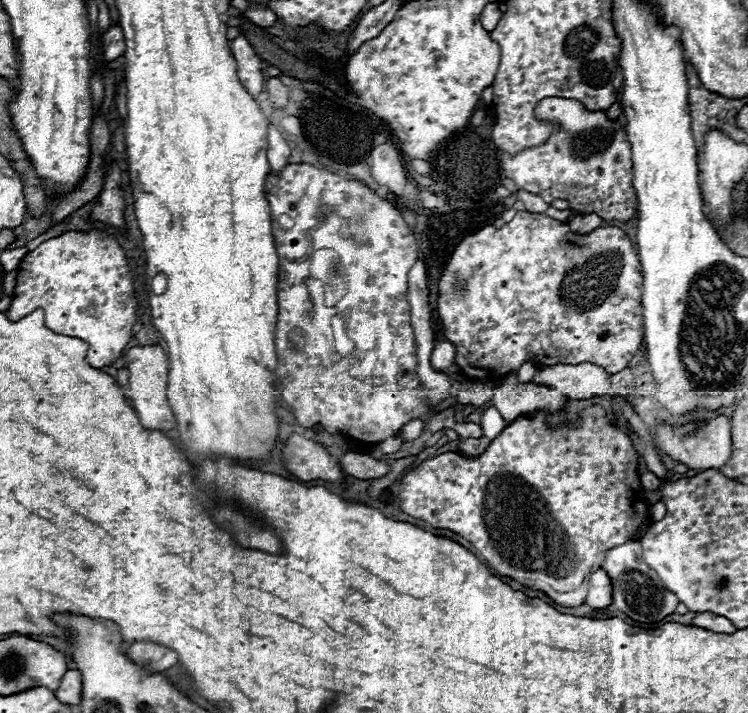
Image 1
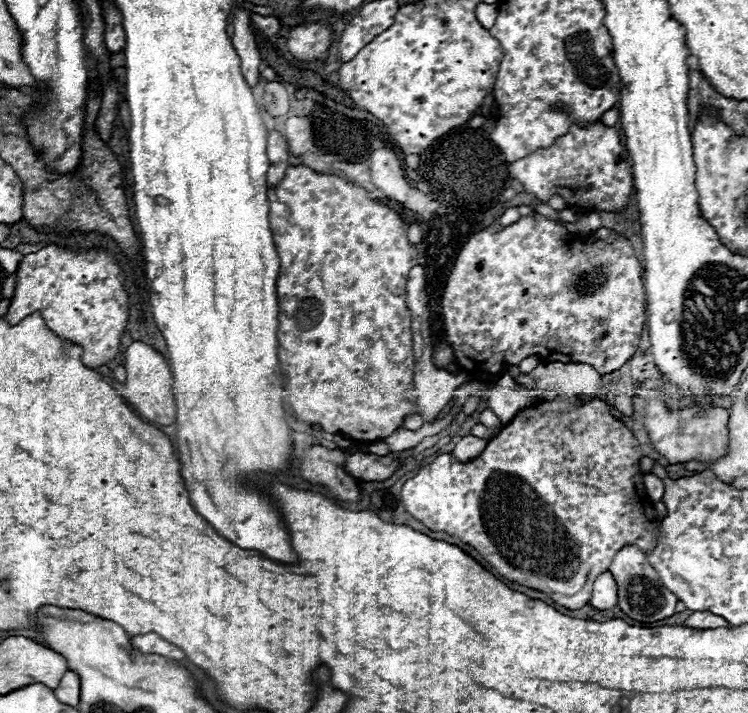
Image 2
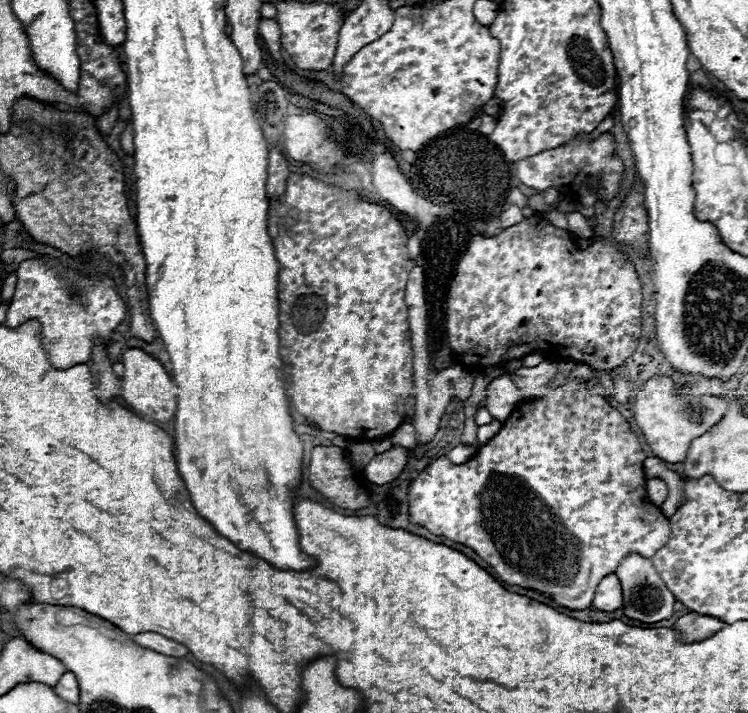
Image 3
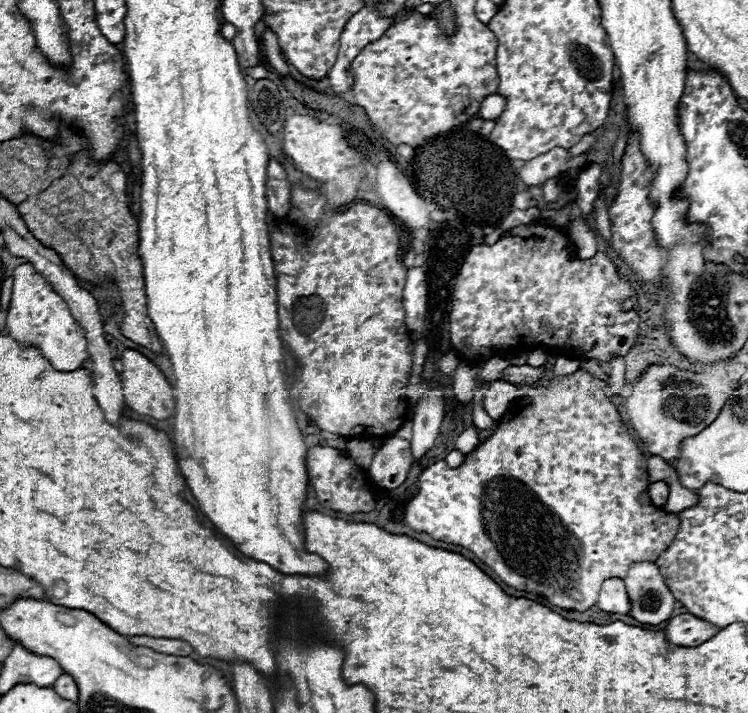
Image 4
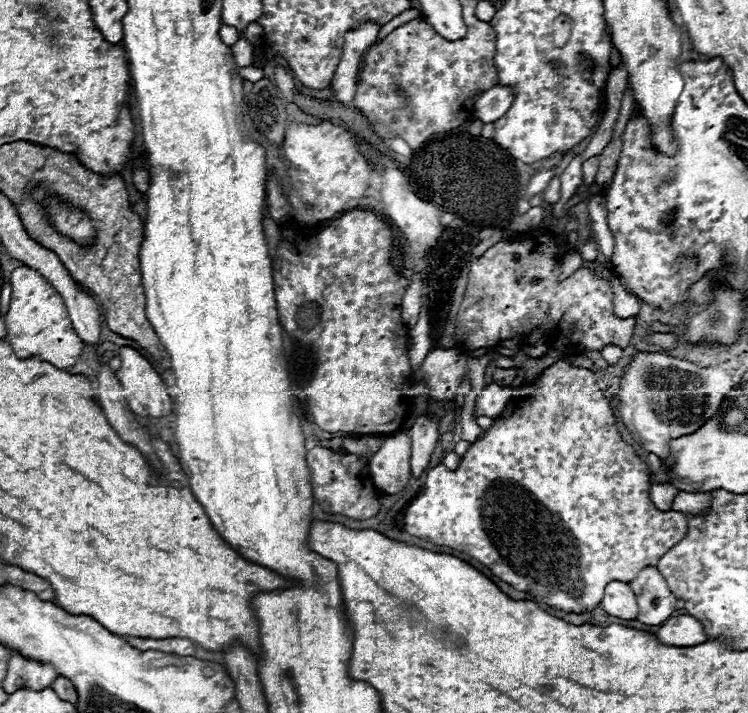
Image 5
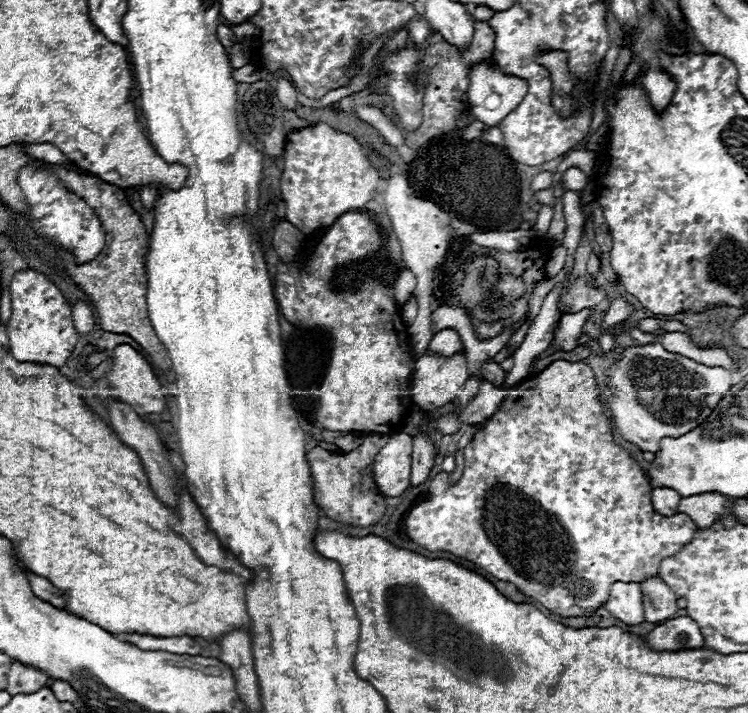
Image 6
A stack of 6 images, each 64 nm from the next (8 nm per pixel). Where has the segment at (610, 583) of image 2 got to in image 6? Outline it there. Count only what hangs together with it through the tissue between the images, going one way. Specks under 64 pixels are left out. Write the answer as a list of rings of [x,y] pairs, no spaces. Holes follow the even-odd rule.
[[[614,582],[604,608],[618,620],[626,624],[644,622],[642,592],[636,582]]]

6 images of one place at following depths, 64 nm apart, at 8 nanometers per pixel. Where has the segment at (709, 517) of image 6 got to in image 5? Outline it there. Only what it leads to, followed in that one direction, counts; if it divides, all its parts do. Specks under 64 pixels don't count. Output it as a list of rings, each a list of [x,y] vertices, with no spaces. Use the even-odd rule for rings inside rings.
[[[678,490],[678,496],[674,498],[674,504],[670,506],[676,512],[704,512],[710,508],[710,496],[704,492],[682,492]]]

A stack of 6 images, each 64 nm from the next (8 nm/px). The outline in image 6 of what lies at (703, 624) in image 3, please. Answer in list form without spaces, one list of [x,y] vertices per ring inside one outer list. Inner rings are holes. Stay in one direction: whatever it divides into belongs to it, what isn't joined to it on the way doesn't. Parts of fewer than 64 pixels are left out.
[[[688,616],[666,620],[658,628],[654,628],[646,636],[646,640],[656,650],[686,650],[704,646],[704,638],[698,624]]]

